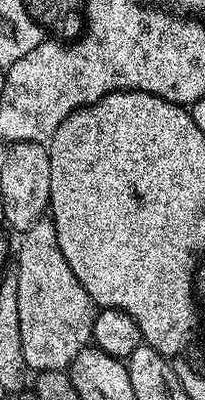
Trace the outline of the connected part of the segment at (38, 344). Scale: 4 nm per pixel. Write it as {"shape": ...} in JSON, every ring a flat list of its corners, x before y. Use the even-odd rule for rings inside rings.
{"shape":[[42,216,29,230,20,235,21,247,16,247,17,287,19,288,19,332,23,332,23,360,30,371,65,370,79,356,79,352,90,345,93,336,93,301,83,292,83,284,75,280,71,264,59,249,59,236,55,236,55,224,52,217]]}

